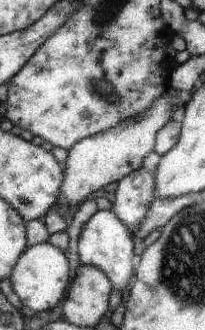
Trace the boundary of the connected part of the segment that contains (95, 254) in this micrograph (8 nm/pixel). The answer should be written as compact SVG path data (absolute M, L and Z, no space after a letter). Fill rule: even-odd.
M97 210L81 227L78 239L78 257L82 265L91 265L106 274L110 279L111 286L115 291L123 291L129 288L129 283L133 280L134 265L131 264L133 257L133 241L126 226L115 217L113 211Z

